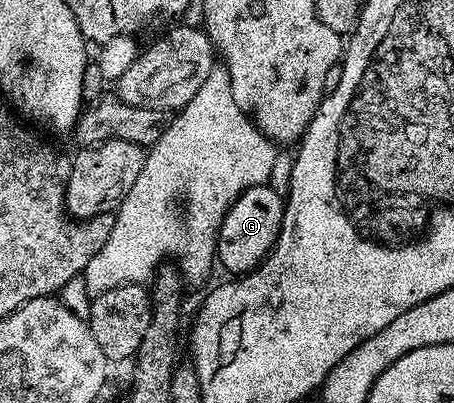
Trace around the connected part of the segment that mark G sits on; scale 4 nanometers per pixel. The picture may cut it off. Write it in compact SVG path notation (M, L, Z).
M272 184L251 186L226 212L216 237L215 257L229 270L229 275L243 276L267 258L280 235L285 199Z

